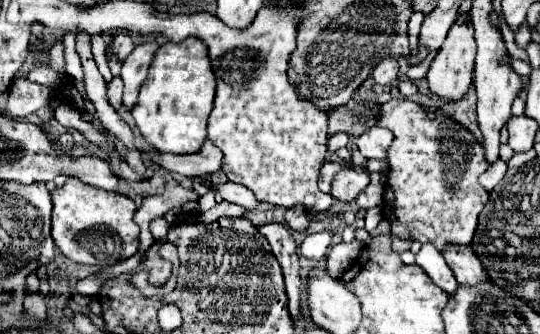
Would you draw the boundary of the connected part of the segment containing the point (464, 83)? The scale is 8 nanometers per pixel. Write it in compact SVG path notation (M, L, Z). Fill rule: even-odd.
M468 16L460 18L448 32L438 56L430 64L430 70L426 74L428 88L434 96L442 100L460 100L468 92L472 84L472 70L474 70L474 56L476 56L476 42L474 42L474 30L472 24L466 20Z

